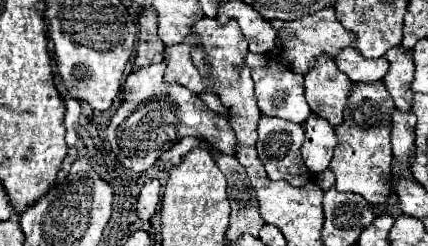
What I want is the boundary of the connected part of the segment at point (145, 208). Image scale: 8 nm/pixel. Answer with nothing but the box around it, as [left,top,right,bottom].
[136,179,162,221]

